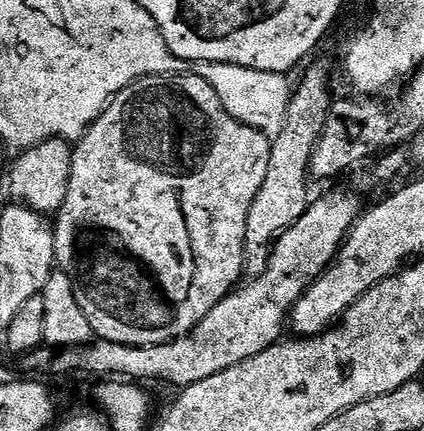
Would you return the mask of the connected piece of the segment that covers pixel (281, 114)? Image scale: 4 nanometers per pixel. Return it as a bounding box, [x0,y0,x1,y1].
[195,63,291,137]

